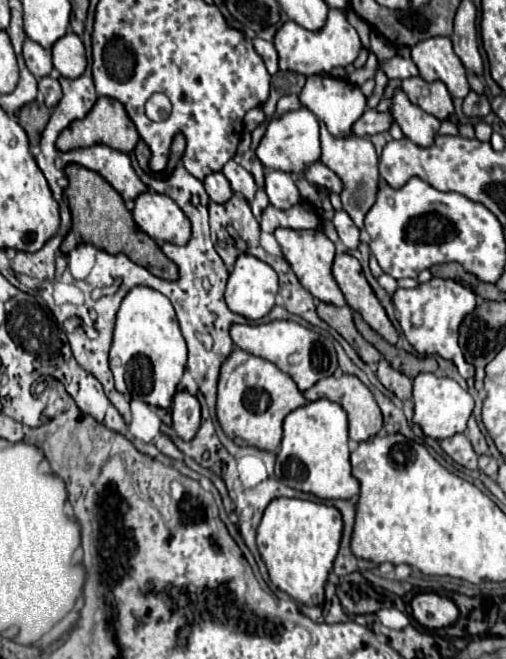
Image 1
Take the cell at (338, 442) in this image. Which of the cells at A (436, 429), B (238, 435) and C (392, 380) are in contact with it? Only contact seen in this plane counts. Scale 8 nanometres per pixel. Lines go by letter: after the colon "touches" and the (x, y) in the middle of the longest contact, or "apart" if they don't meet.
A: apart
B: touches (283, 423)
C: apart

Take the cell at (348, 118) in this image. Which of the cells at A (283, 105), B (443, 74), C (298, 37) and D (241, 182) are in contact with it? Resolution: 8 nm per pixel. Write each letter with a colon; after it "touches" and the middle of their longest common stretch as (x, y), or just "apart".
A: touches (299, 100)
B: apart
C: touches (317, 74)
D: apart

